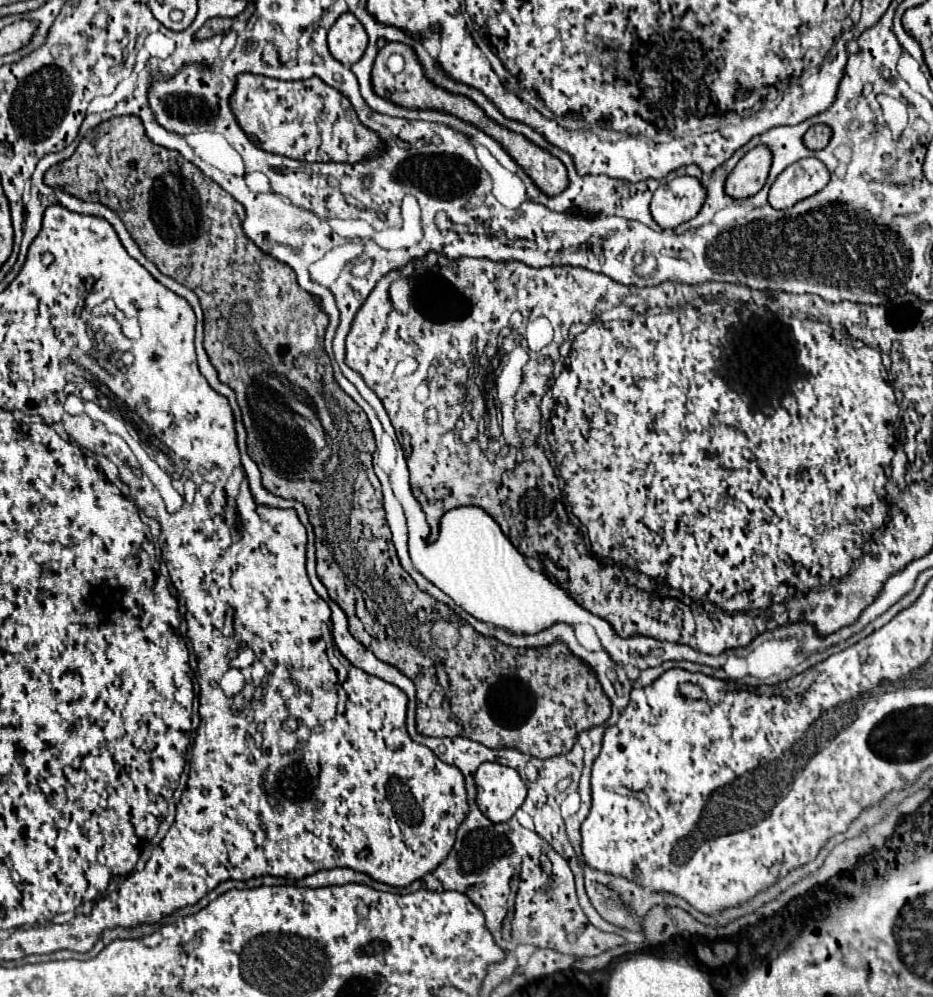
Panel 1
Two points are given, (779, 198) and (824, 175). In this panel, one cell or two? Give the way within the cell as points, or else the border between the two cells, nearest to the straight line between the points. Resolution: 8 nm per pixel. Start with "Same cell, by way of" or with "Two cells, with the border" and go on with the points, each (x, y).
Same cell, by way of (794, 195)

